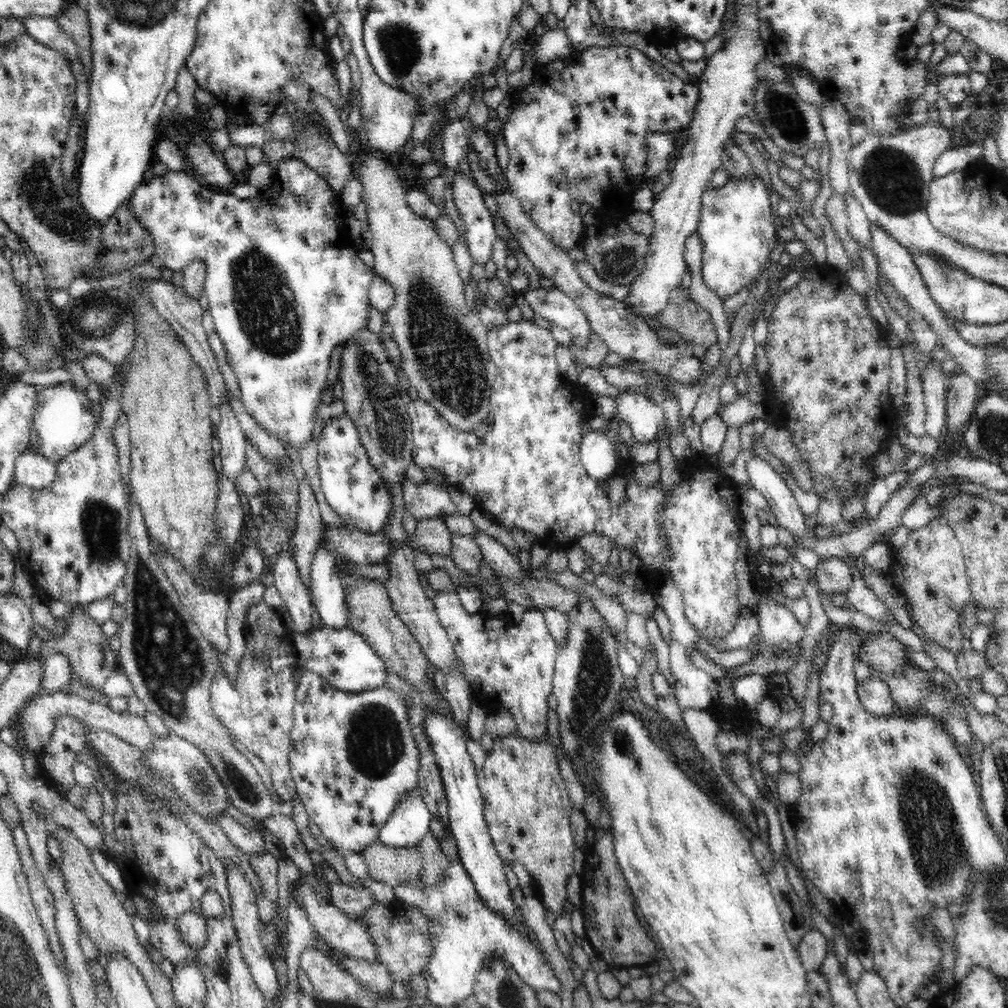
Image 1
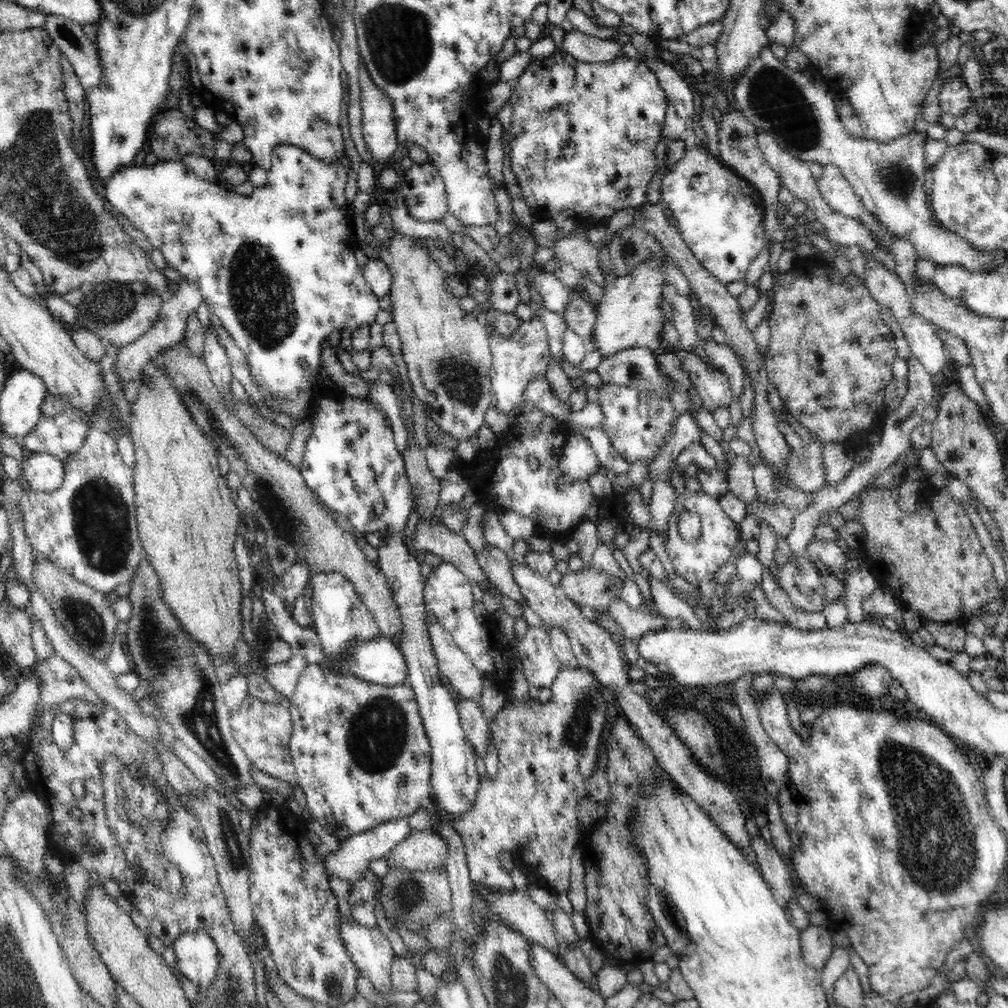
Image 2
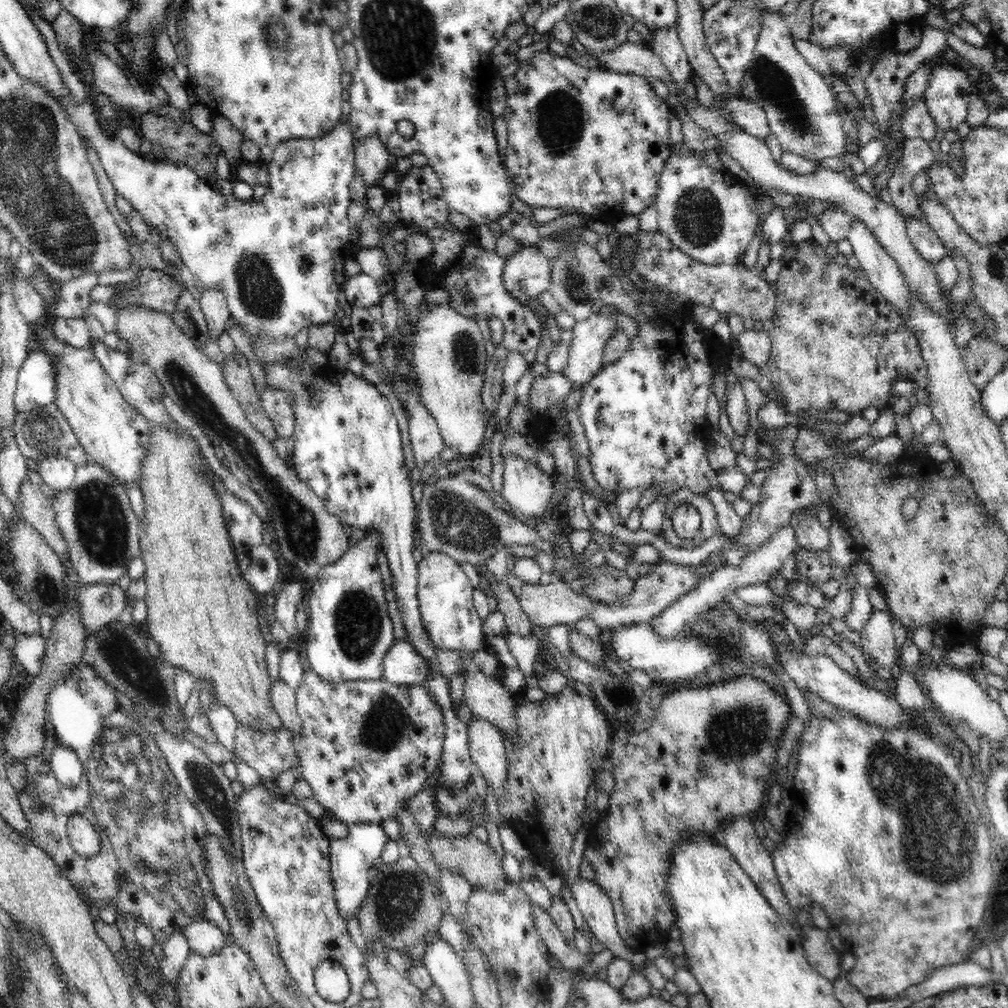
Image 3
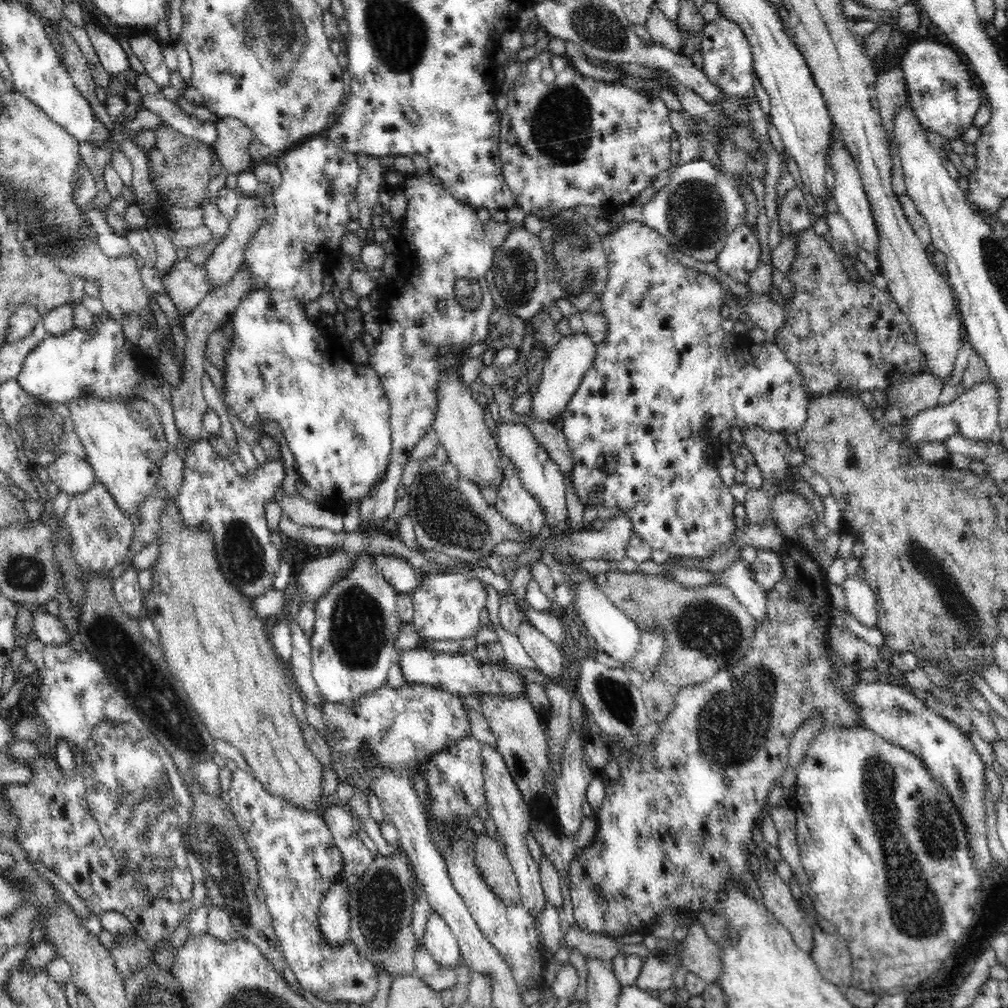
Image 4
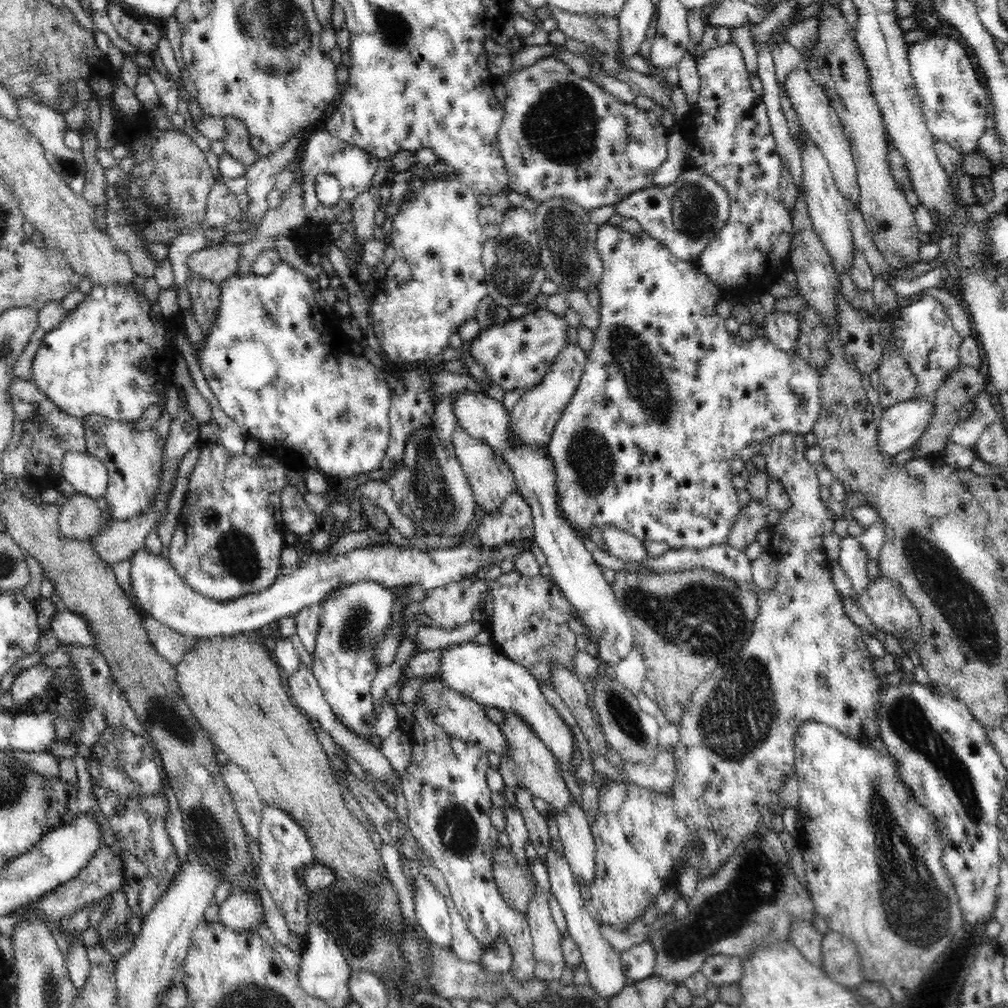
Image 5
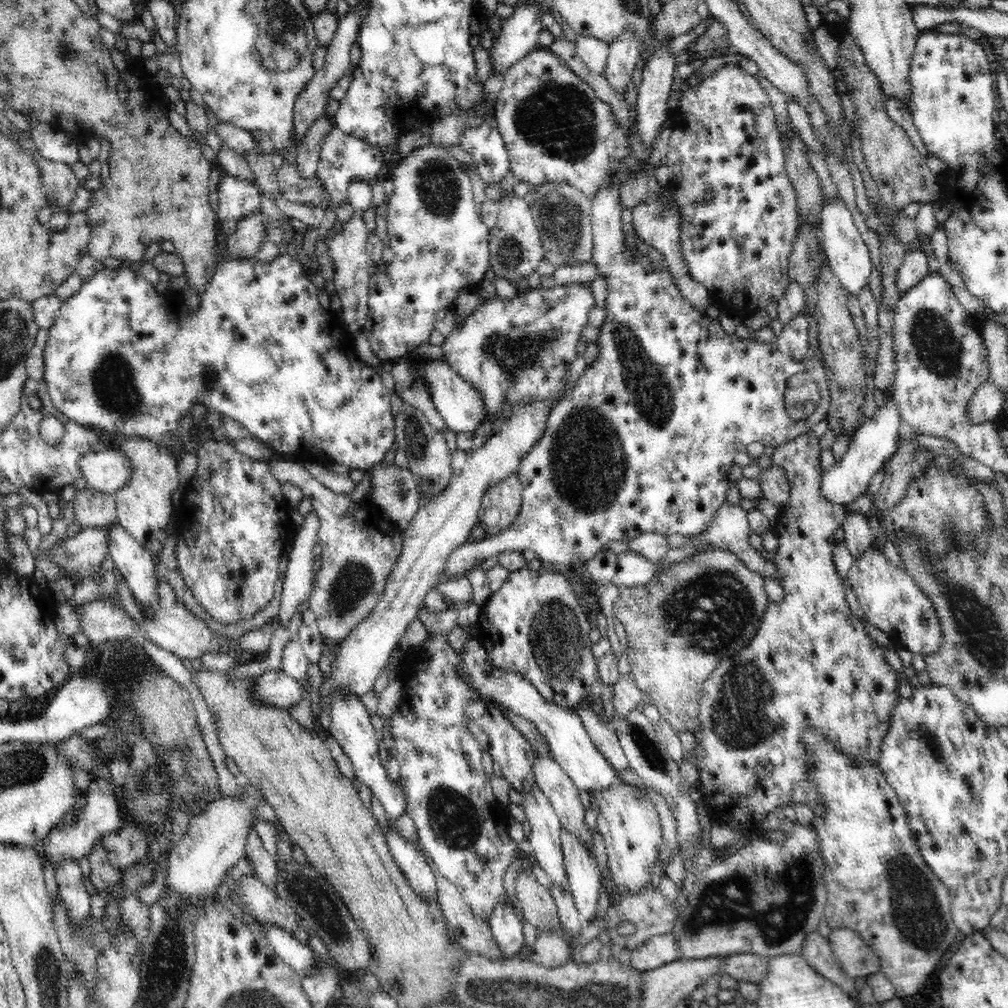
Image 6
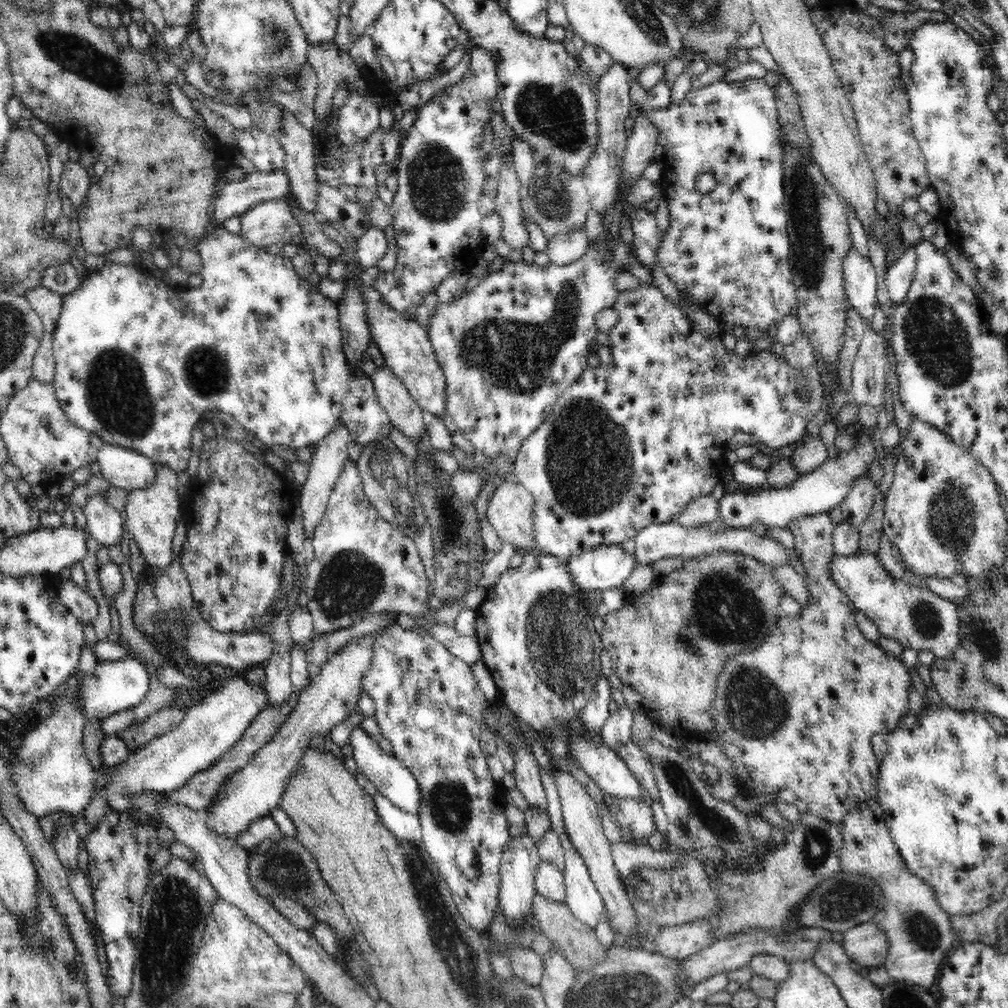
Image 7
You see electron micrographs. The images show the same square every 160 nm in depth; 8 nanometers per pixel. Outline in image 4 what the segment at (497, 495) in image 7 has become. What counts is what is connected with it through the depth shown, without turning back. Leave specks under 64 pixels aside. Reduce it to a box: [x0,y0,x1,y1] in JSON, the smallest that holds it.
[433,370,505,489]

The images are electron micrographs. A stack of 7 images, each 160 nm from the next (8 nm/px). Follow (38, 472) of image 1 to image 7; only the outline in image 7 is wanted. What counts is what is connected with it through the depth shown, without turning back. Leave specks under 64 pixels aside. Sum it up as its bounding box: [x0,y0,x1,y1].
[96,443,155,492]

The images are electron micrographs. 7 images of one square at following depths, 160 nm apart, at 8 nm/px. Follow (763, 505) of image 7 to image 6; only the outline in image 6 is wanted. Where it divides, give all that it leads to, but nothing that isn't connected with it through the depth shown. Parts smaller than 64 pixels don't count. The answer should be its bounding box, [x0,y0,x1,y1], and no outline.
[823,400,906,506]

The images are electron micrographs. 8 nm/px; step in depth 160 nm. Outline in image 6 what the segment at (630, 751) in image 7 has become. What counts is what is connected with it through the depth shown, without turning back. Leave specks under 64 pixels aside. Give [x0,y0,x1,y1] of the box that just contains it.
[575,703,628,770]

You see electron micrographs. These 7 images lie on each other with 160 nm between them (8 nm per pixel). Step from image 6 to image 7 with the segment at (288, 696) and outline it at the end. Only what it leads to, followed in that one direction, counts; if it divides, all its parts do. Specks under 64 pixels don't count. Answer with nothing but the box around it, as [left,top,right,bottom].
[106,674,271,816]

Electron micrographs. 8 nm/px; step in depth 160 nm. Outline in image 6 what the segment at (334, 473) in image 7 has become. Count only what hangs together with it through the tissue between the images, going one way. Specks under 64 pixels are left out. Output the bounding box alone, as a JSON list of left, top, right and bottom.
[279,510,320,629]

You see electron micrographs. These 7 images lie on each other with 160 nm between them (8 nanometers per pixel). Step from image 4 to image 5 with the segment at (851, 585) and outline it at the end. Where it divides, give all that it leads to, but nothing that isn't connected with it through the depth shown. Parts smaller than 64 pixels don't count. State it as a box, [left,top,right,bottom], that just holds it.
[840,535,869,602]

